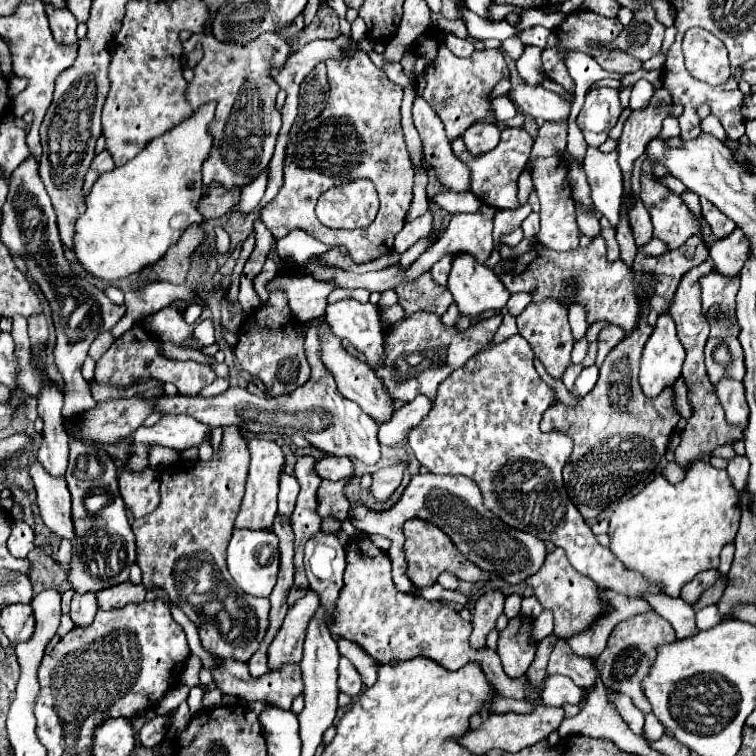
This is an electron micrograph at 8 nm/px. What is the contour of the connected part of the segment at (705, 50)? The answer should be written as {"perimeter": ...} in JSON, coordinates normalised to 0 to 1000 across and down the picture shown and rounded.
{"perimeter":[[[931,37],[910,40],[902,53],[902,69],[907,77],[907,90],[918,103],[939,114],[950,114],[963,106],[963,69],[958,56],[952,56],[942,42]]]}

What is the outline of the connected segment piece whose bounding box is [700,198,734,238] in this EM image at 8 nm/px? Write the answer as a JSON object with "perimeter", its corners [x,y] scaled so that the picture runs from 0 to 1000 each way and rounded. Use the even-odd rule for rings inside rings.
{"perimeter":[[[929,262],[926,270],[929,270],[929,286],[939,296],[939,304],[944,310],[944,315],[958,315],[960,310],[966,310],[971,304],[968,291],[963,291],[963,286],[958,286],[942,267]]]}

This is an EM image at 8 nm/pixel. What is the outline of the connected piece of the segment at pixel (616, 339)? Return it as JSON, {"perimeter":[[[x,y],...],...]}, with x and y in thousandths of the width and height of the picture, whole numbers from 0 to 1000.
{"perimeter":[[[812,429],[810,431],[802,431],[794,444],[791,444],[791,471],[788,471],[788,484],[794,487],[799,474],[804,471],[804,466],[810,466],[810,460],[815,460],[815,455],[820,455],[820,450],[825,450],[831,439],[825,434],[815,434]]]}

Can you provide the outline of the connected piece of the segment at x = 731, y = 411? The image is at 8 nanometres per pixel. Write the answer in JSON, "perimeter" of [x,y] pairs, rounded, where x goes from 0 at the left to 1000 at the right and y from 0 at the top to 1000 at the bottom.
{"perimeter":[[[958,500],[947,511],[947,519],[950,519],[950,529],[958,540],[963,561],[987,569],[992,540],[989,540],[987,524],[984,524],[984,508],[979,508],[974,503],[966,503],[966,500]]]}

